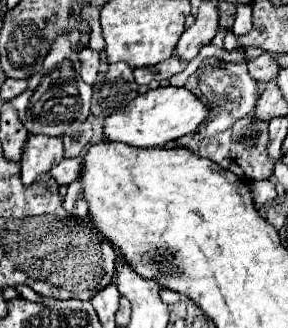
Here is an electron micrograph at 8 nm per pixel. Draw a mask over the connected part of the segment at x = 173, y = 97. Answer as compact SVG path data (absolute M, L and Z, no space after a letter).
M157 87L139 95L123 111L105 119L103 133L109 141L121 141L133 147L163 147L169 141L175 141L191 131L195 131L207 119L209 107L193 95L187 87Z

